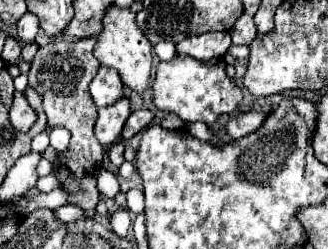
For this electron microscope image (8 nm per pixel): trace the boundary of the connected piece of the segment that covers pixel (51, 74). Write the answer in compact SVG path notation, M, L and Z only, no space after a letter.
M79 39L79 41L55 41L39 47L31 71L29 85L43 95L43 111L47 115L49 127L65 127L71 133L71 145L65 153L59 153L59 165L55 175L61 181L63 189L71 189L71 203L85 209L85 219L95 215L95 205L99 201L99 191L95 187L95 173L103 159L103 147L93 135L93 125L97 121L97 109L89 95L89 83L99 71L99 61L95 61L93 49L97 39Z

